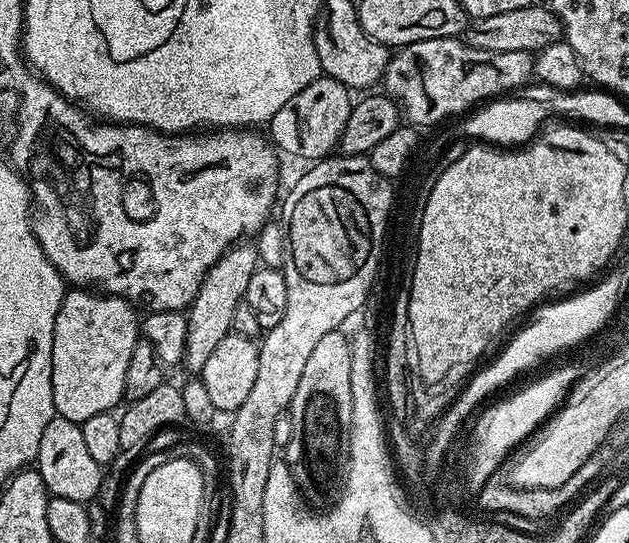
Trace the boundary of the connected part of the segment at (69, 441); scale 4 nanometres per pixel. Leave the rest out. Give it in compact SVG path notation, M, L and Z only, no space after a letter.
M55 416L51 424L47 424L43 440L39 440L35 468L43 476L43 484L49 489L52 497L89 504L101 490L103 468L92 458L87 443L83 441L80 425L66 418Z

